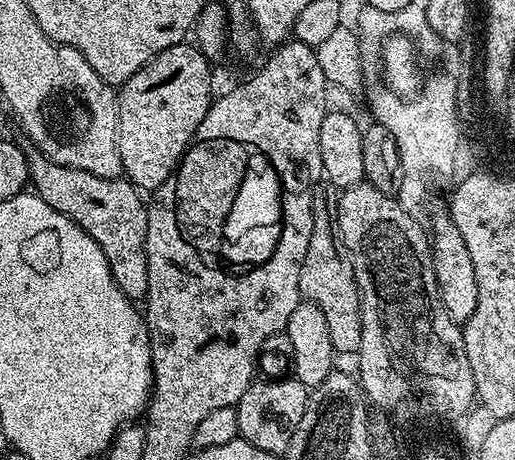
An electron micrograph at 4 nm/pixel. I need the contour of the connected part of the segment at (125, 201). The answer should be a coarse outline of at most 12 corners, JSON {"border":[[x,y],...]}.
{"border":[[27,151],[34,194],[89,233],[132,301],[149,285],[148,204]]}

